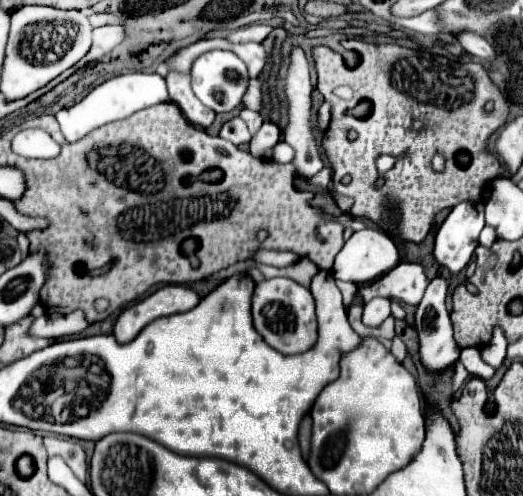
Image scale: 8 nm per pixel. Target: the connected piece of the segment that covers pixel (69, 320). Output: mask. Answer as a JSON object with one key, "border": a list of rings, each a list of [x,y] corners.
{"border":[[[74,311],[70,315],[42,315],[32,323],[30,333],[36,337],[48,337],[48,339],[60,339],[68,335],[82,333],[90,323],[84,317],[84,311]]]}

